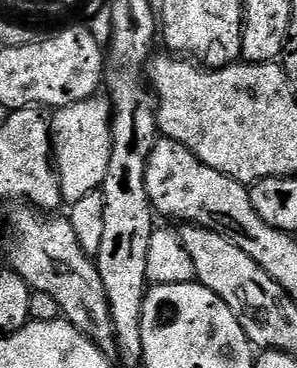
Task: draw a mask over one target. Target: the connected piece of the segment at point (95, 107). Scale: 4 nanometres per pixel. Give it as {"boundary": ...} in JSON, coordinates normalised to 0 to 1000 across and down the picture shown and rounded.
{"boundary":[[[320,261],[192,291],[178,310],[165,323],[175,440],[195,465],[212,552],[242,554],[283,543],[316,516],[340,516],[350,478],[364,478],[364,435],[377,424],[370,272],[357,261]]]}

